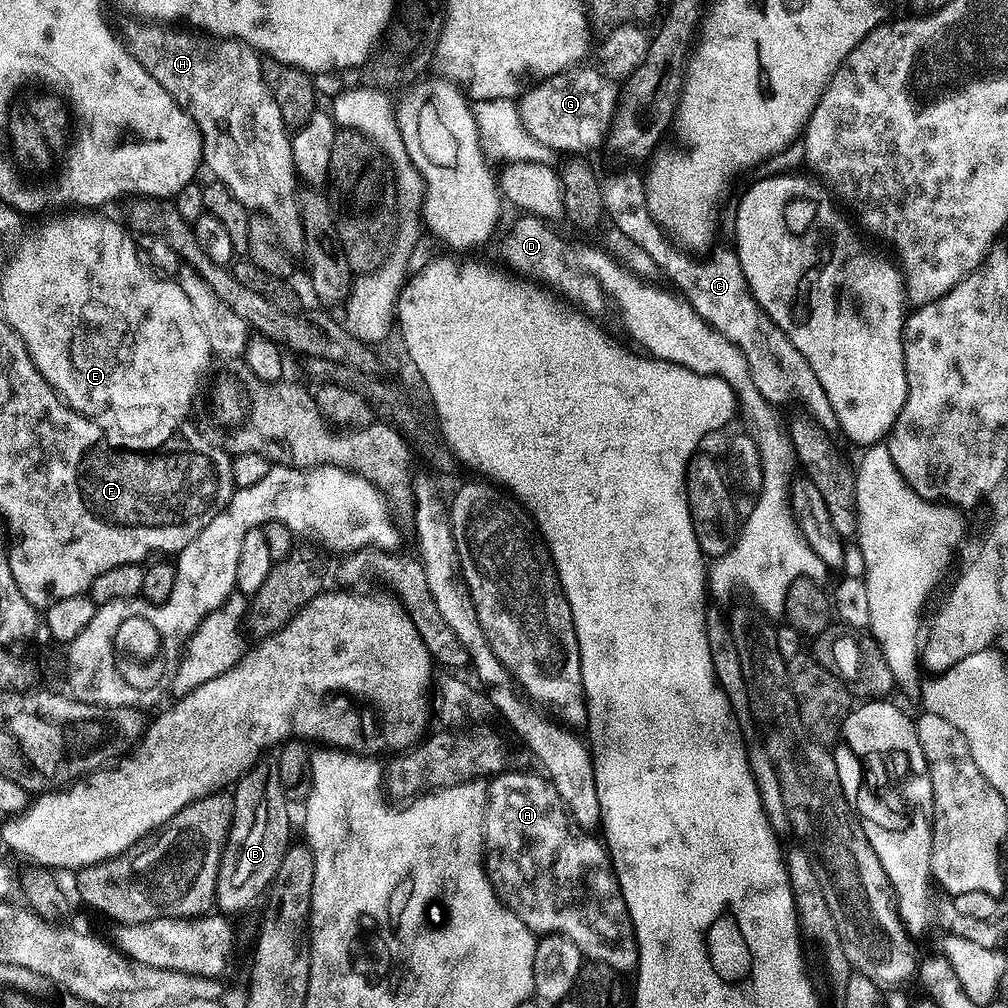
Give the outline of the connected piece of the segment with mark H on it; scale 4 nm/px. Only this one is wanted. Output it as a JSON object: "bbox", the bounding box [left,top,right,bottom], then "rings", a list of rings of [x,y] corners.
{"bbox":[122,18,300,230],"rings":[[[132,18],[132,21],[125,26],[122,31],[122,39],[124,45],[130,50],[132,57],[139,62],[146,70],[146,74],[150,74],[150,78],[154,78],[154,82],[158,82],[158,86],[162,86],[162,90],[166,90],[166,94],[170,94],[170,98],[174,98],[185,109],[189,116],[192,117],[193,123],[200,132],[200,150],[202,153],[202,164],[206,169],[209,168],[215,179],[220,180],[230,190],[230,194],[234,194],[234,198],[238,198],[238,202],[242,202],[253,213],[268,216],[270,222],[274,222],[274,226],[281,230],[287,228],[300,228],[300,215],[298,205],[298,177],[295,169],[292,167],[292,142],[290,139],[289,129],[284,123],[284,115],[282,110],[278,110],[278,102],[274,102],[272,92],[268,88],[268,83],[262,78],[262,70],[260,69],[261,53],[255,48],[244,44],[241,40],[234,40],[231,36],[210,36],[206,32],[199,30],[184,30],[188,32],[179,32],[179,27],[169,26],[164,22],[145,22],[140,18]]]}

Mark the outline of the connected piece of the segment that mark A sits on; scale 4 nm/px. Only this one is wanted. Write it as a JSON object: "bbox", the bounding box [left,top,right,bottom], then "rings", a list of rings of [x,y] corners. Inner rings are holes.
{"bbox":[484,770,636,972],"rings":[[[505,770],[489,779],[486,784],[488,801],[484,804],[484,867],[488,869],[488,880],[492,888],[499,894],[500,900],[526,926],[531,932],[537,934],[555,934],[570,938],[574,946],[578,946],[581,957],[597,960],[600,964],[605,964],[608,968],[617,968],[624,972],[635,969],[636,966],[636,936],[632,932],[632,923],[628,917],[628,911],[624,905],[624,899],[620,893],[620,887],[616,881],[616,876],[612,873],[612,861],[608,858],[608,849],[604,847],[599,839],[592,837],[593,833],[589,829],[578,826],[574,818],[568,812],[568,807],[562,802],[558,790],[554,787],[551,780],[543,774],[535,776],[532,772],[520,772],[524,770]]]}

